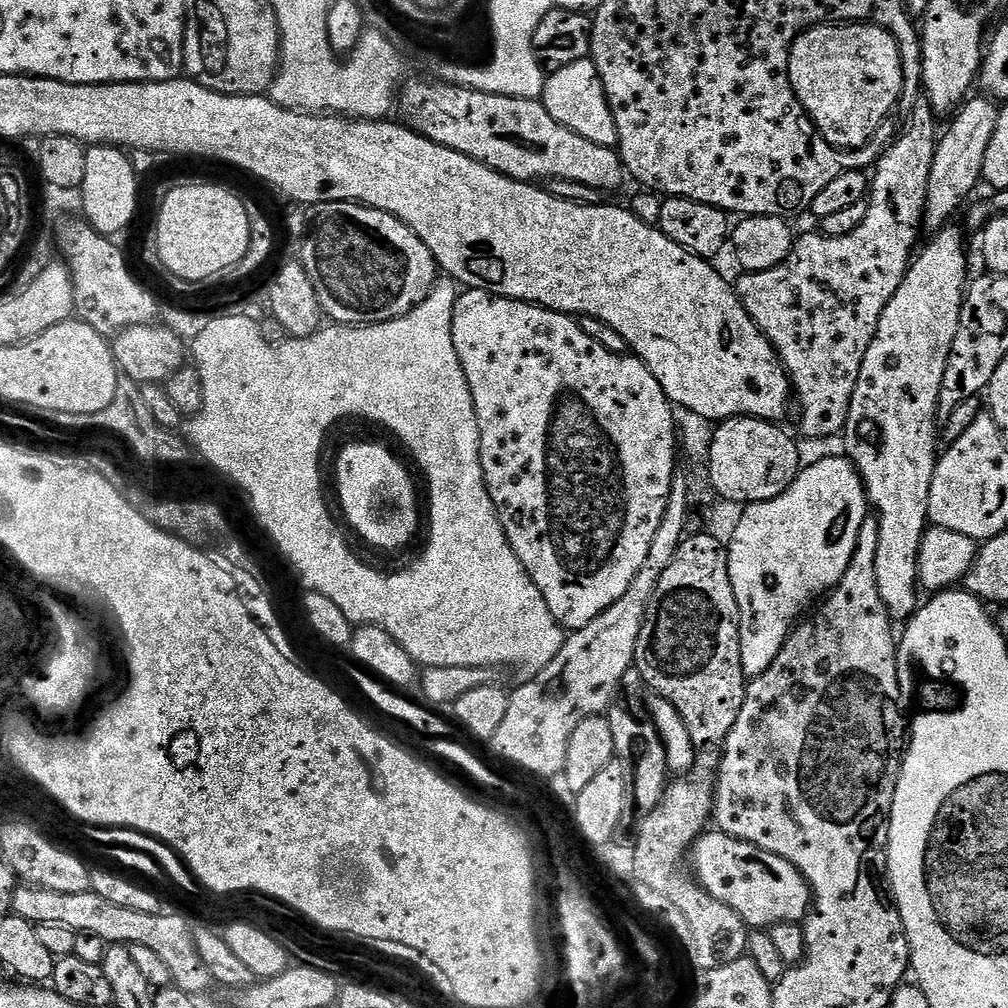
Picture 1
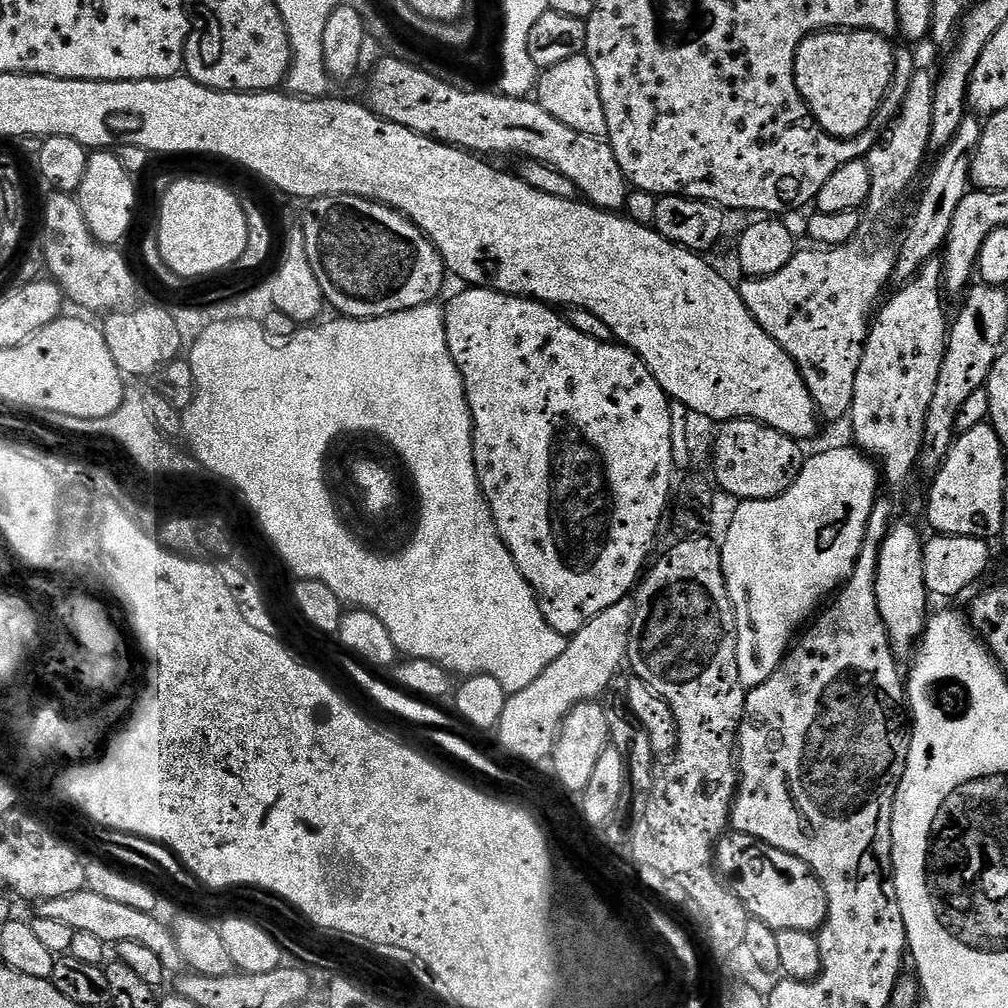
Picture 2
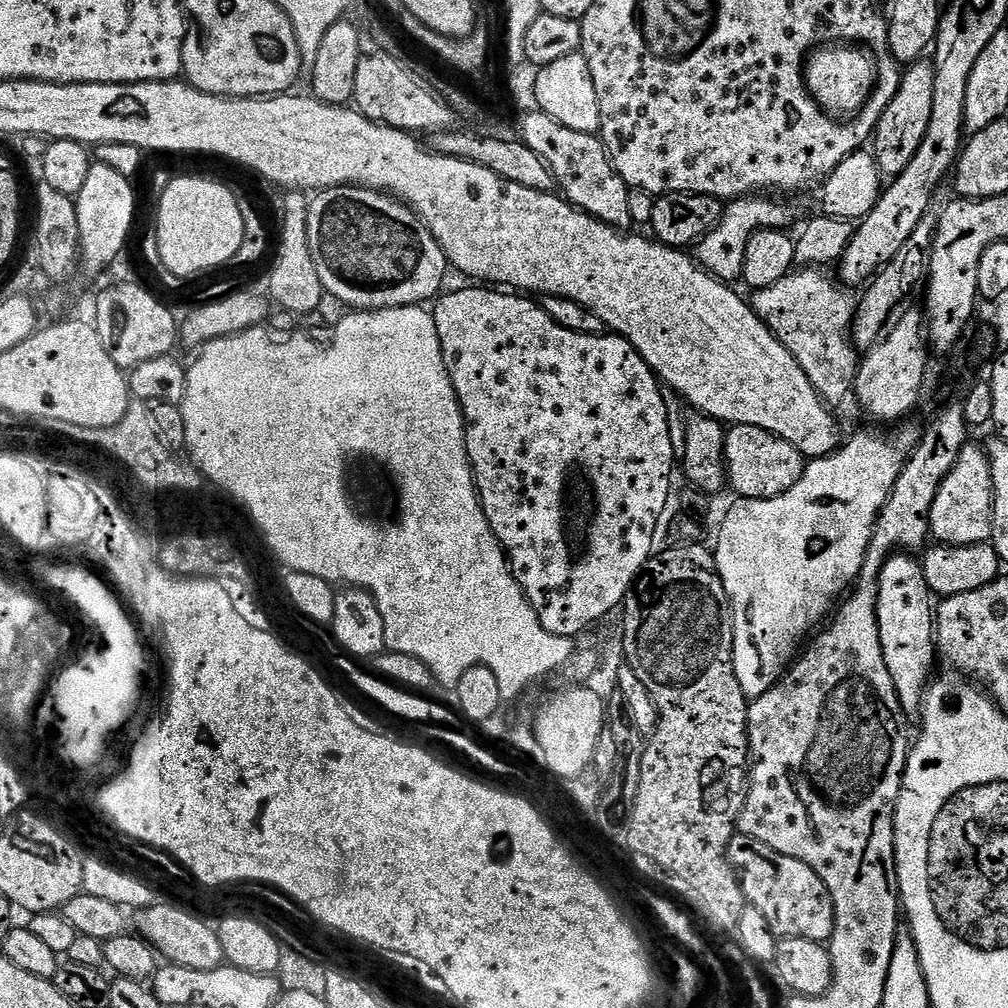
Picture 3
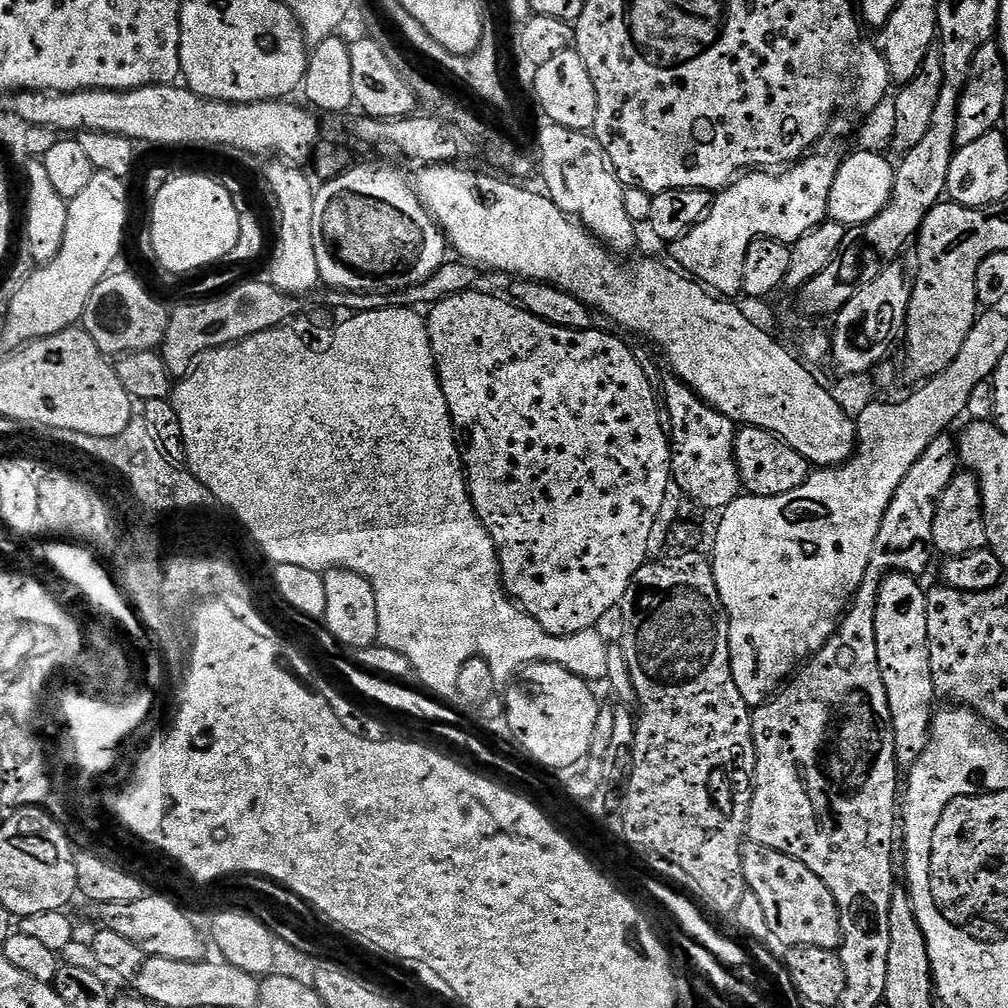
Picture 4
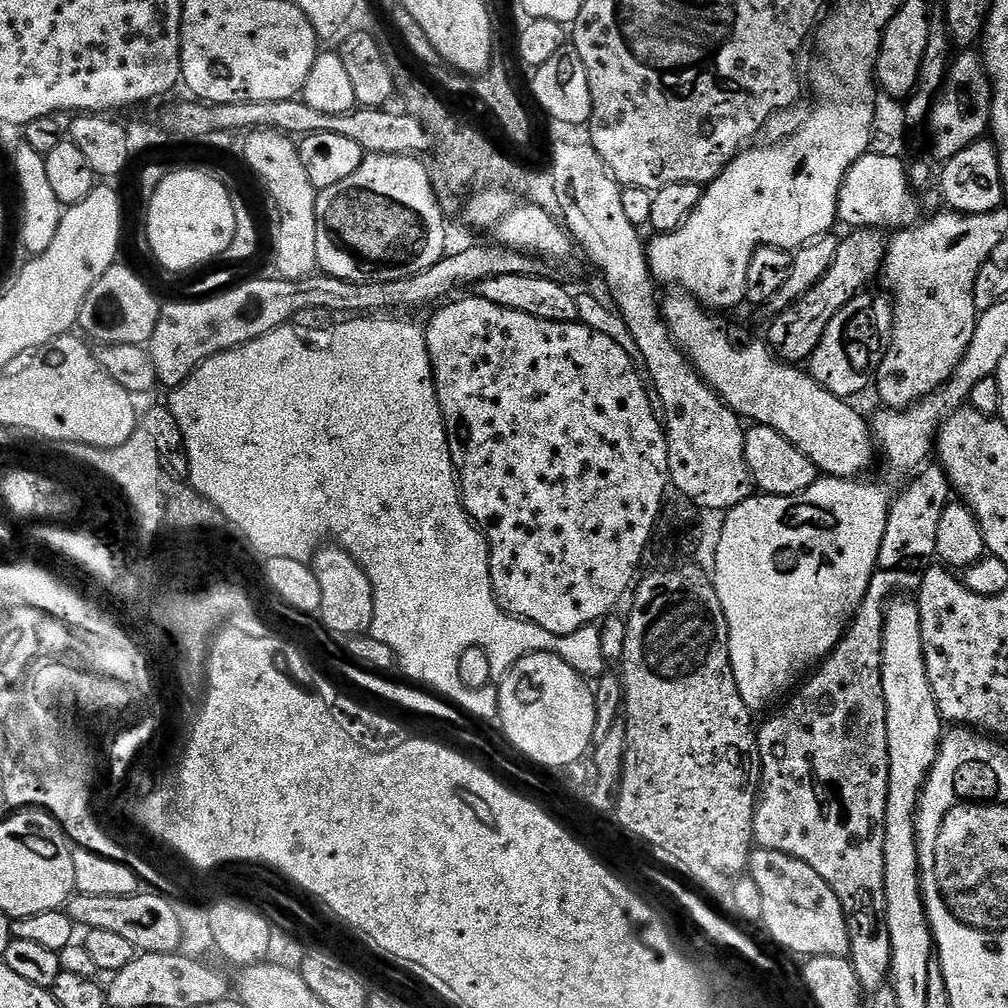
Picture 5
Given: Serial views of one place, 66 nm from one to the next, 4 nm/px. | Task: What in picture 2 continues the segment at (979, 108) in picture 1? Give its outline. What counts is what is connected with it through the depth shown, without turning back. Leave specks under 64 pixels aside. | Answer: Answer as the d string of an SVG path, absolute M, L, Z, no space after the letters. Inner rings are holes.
M975 114L965 116L958 126L958 134L954 134L954 142L939 149L937 156L940 157L937 158L936 165L927 169L926 179L923 181L924 189L921 190L920 201L916 204L916 213L904 232L904 241L898 244L896 268L892 271L892 280L898 282L897 285L907 284L927 260L933 259L943 249L950 234L950 222L954 220L954 213L970 190L972 153L978 150L983 129L981 117Z

